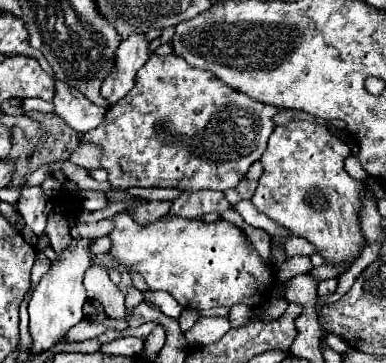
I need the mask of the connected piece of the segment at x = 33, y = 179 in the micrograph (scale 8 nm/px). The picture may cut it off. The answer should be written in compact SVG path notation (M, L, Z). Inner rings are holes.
M48 165L40 167L38 170L27 176L25 184L29 186L40 185L50 175L48 169Z

